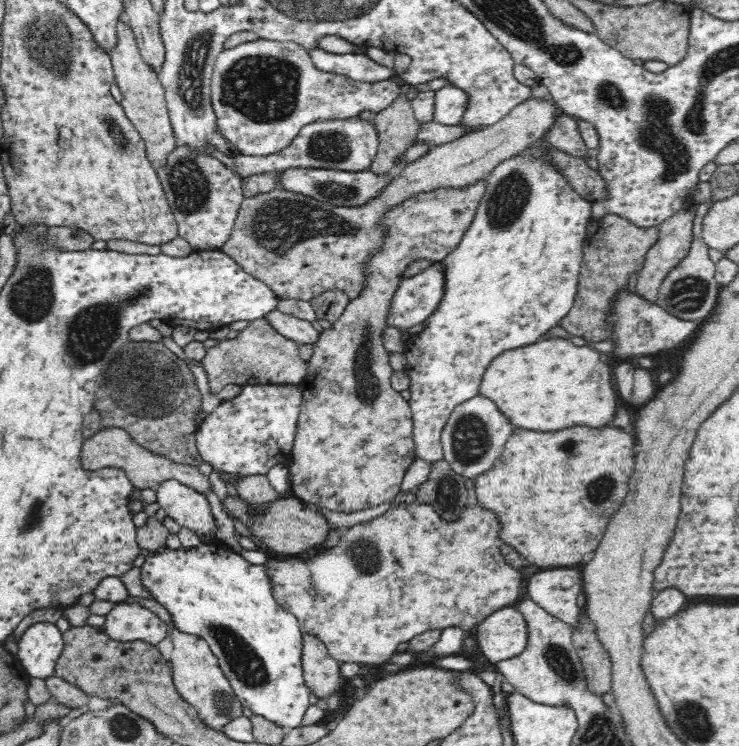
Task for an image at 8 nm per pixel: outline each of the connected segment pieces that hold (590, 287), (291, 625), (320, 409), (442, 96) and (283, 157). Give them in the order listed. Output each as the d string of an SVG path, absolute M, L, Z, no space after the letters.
M608 216L602 220L598 225L593 226L587 239L587 244L583 247L583 261L579 274L578 290L575 296L575 302L571 313L569 313L561 322L560 326L564 326L570 334L574 336L583 336L590 342L600 342L601 340L608 340L612 336L612 329L615 324L613 320L613 313L615 312L614 300L616 296L626 290L632 274L637 274L644 266L644 260L648 252L658 243L659 227L640 228L632 225L632 223L622 219L618 216Z
M164 546L161 553L147 556L141 577L156 602L172 613L180 631L188 631L208 641L216 653L224 675L231 683L237 701L250 708L254 715L263 716L284 730L299 728L306 710L310 708L311 691L303 676L302 646L304 633L300 621L284 610L274 596L274 583L266 565L255 565L238 553L228 553L218 546L173 550Z
M481 181L466 189L448 188L428 192L420 196L417 207L410 208L412 202L406 202L380 221L386 226L387 244L383 252L370 258L366 266L366 288L356 300L348 303L339 320L319 334L313 344L312 356L307 360L307 382L299 384L303 400L293 442L291 467L294 494L303 502L314 502L324 509L338 512L356 512L392 501L400 494L404 473L418 457L413 441L411 408L400 392L390 385L393 370L380 333L386 326L388 307L398 283L404 278L402 272L406 266L417 258L441 262L452 250L456 250L462 235L472 224L486 190L486 181Z
M452 84L436 90L434 120L447 125L460 125L468 108L468 94Z
M356 116L356 118L348 118L348 120L328 120L307 124L300 130L300 134L292 140L292 144L274 154L258 156L239 152L236 156L224 156L220 152L212 152L212 157L218 159L234 174L237 172L237 175L241 176L243 180L244 177L279 171L288 167L322 167L332 170L362 172L369 170L378 149L379 140L373 121L362 121Z

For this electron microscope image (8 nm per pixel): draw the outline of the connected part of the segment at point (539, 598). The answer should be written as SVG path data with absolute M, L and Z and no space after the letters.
M556 568L532 574L526 584L528 597L546 612L575 627L582 606L578 603L582 594L580 571Z

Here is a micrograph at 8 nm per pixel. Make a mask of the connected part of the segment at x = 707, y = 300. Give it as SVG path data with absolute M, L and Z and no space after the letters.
M693 233L690 253L664 278L658 292L658 305L666 312L682 320L702 322L715 307L721 285L715 279L715 263L709 256L709 247L701 234Z

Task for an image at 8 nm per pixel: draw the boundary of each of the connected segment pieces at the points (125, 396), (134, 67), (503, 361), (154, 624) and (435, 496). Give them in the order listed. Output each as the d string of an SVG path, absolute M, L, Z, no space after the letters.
M130 341L115 352L113 359L98 376L93 406L98 409L101 416L101 430L122 428L142 448L154 455L176 463L198 465L203 461L195 441L198 426L195 422L195 414L201 412L201 404L202 397L194 375L177 354L172 353L161 341Z
M121 19L116 29L118 29L118 44L116 44L116 48L114 48L110 57L113 64L113 73L115 74L115 83L123 96L120 105L128 120L132 122L134 128L145 142L149 161L155 167L162 168L166 164L170 152L177 147L177 140L171 127L167 109L165 90L161 85L158 74L148 68L148 65L144 62L136 37L132 29L127 25L126 20Z
M554 338L497 356L492 366L488 366L488 370L484 373L480 394L498 404L498 408L510 418L510 422L520 428L540 430L540 432L550 432L570 426L602 428L616 418L618 396L610 380L612 380L612 368L602 360L598 350L588 346L576 346L564 338Z
M117 603L107 614L104 632L120 641L144 640L158 644L169 636L168 625L140 603Z
M444 459L432 463L428 482L416 490L417 502L430 505L440 518L456 522L468 502L466 478L456 474Z

